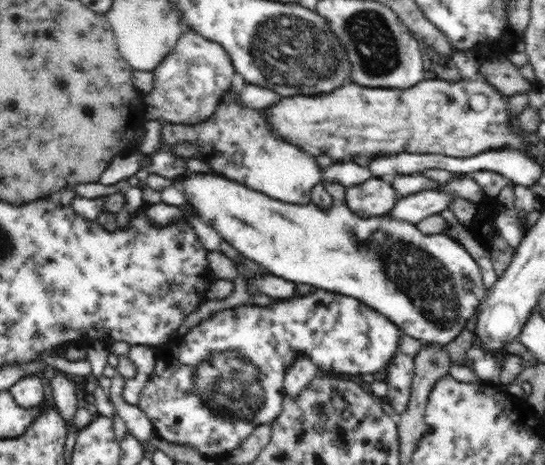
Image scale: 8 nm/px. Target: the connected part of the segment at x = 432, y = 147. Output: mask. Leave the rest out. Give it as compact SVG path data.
M424 79L420 84L400 90L399 88L366 88L359 84L346 82L340 88L328 92L328 94L318 94L318 96L302 96L296 95L286 97L275 102L272 106L263 109L263 114L267 118L267 123L272 132L277 134L280 140L285 140L302 150L305 150L312 156L320 156L320 154L327 154L334 163L352 161L356 156L366 156L366 158L376 158L376 156L392 156L392 154L443 154L444 156L453 156L454 158L466 158L466 156L476 156L480 152L492 149L518 149L528 154L528 143L524 144L524 137L513 130L511 120L509 120L508 107L506 107L506 98L496 88L492 87L486 79L468 79L456 82L448 82L441 79Z

